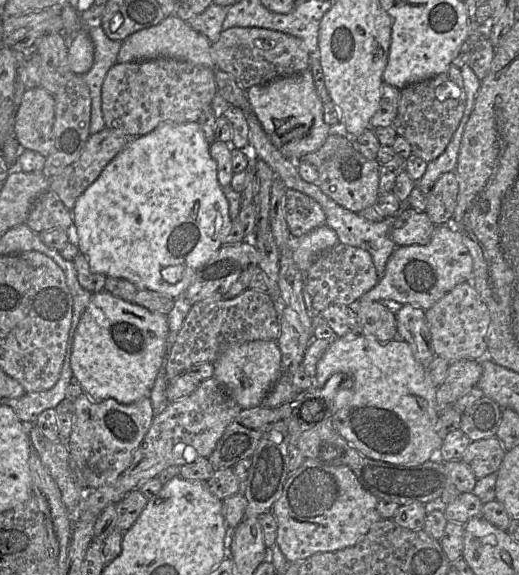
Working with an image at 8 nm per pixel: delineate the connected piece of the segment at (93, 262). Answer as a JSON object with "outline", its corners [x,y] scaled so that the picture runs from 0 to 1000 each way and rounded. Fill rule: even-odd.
{"outline":[[[382,212],[353,216],[312,214],[279,235],[252,240],[243,254],[202,289],[189,310],[152,341],[137,365],[150,435],[168,447],[177,473],[200,477],[206,482],[239,483],[272,503],[316,510],[333,518],[343,518],[355,511],[382,468],[430,426],[430,416],[445,393],[441,351],[430,336],[430,325],[420,317],[418,283],[407,273],[403,259],[405,250],[397,245]],[[341,459],[353,459],[355,463],[347,487],[333,494],[320,490],[310,478],[312,468],[320,463]]]}

